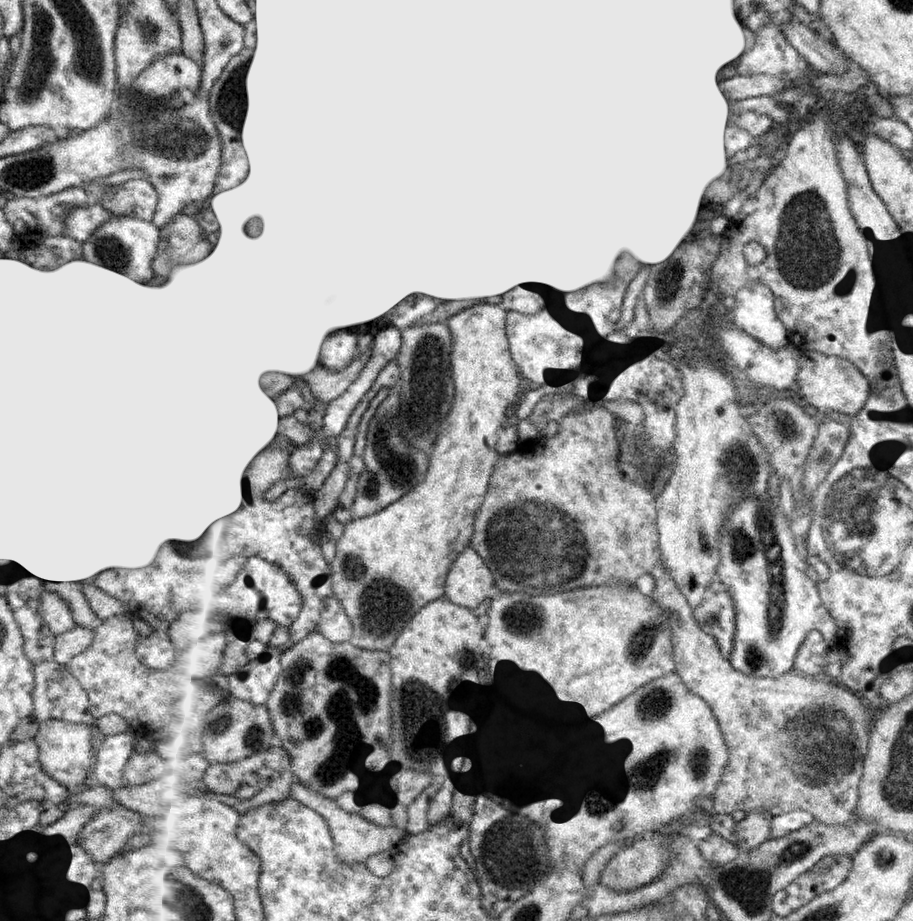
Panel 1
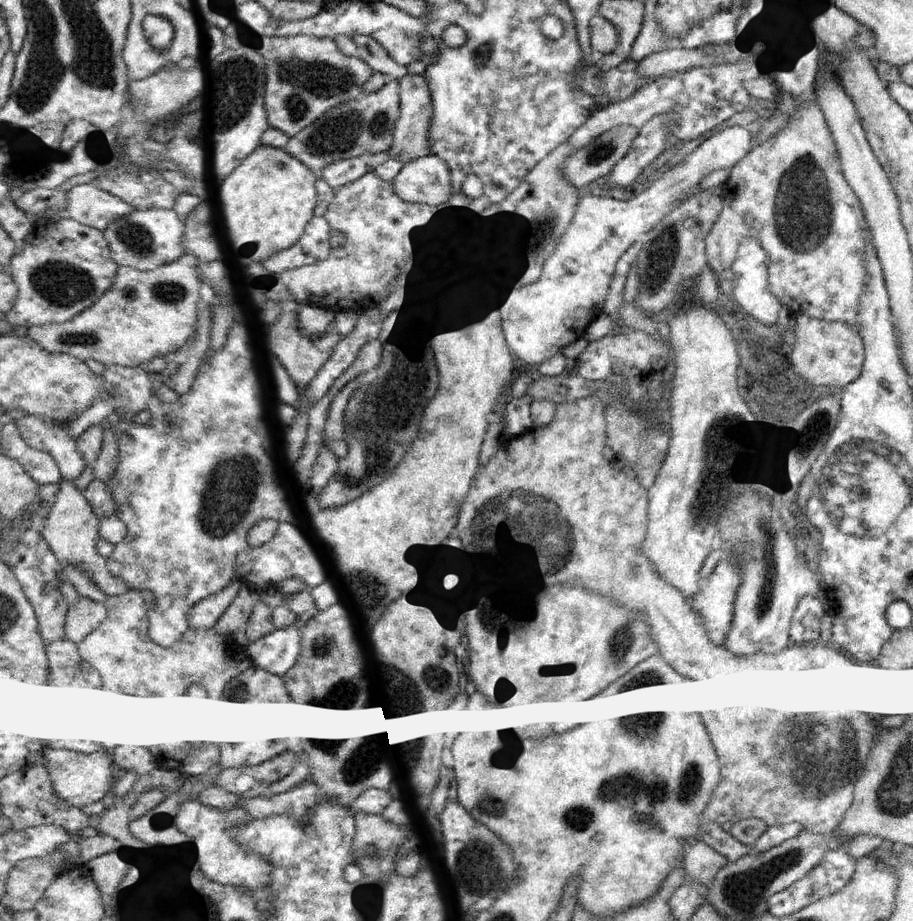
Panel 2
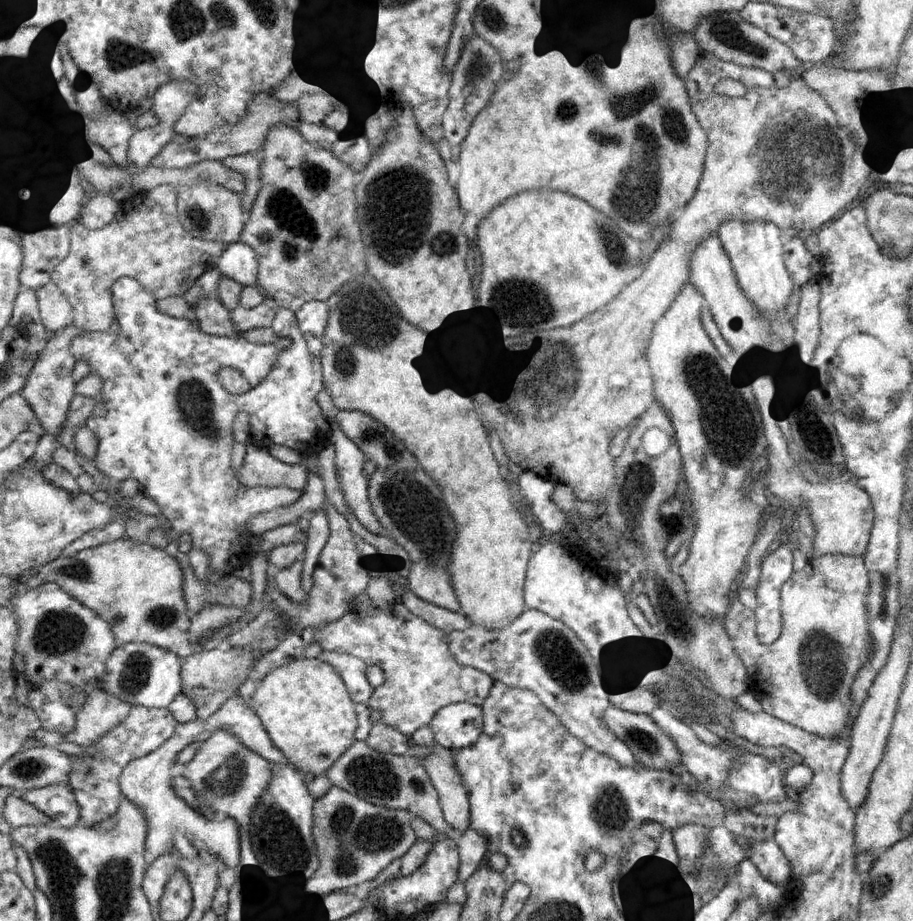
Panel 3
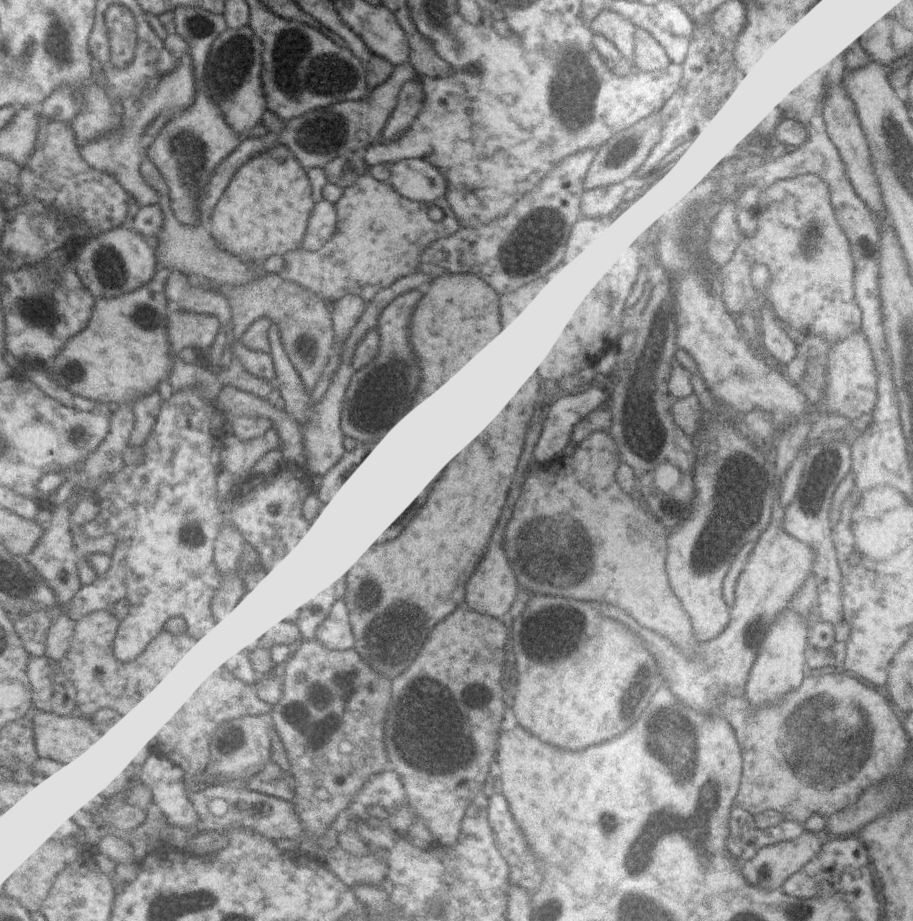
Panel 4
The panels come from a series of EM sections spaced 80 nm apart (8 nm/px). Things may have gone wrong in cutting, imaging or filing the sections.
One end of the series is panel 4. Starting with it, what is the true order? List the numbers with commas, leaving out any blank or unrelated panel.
4, 3, 2, 1

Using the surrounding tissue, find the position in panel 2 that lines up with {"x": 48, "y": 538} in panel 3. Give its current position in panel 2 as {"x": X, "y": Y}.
{"x": 62, "y": 370}

